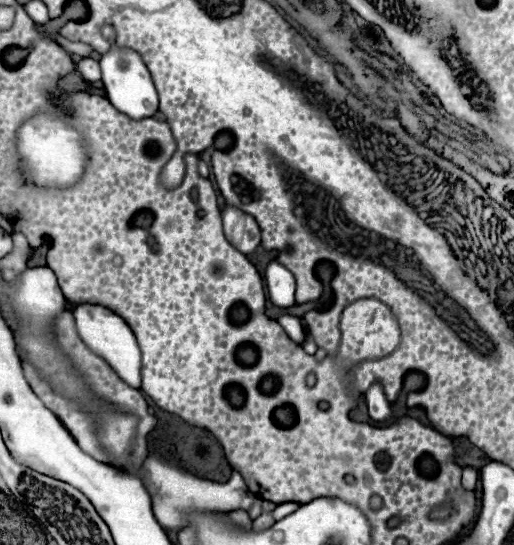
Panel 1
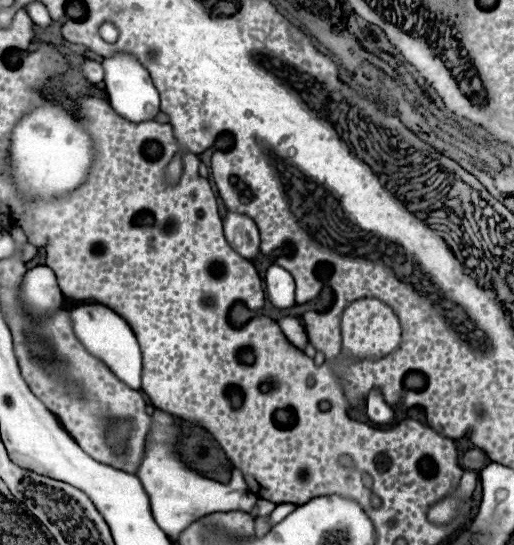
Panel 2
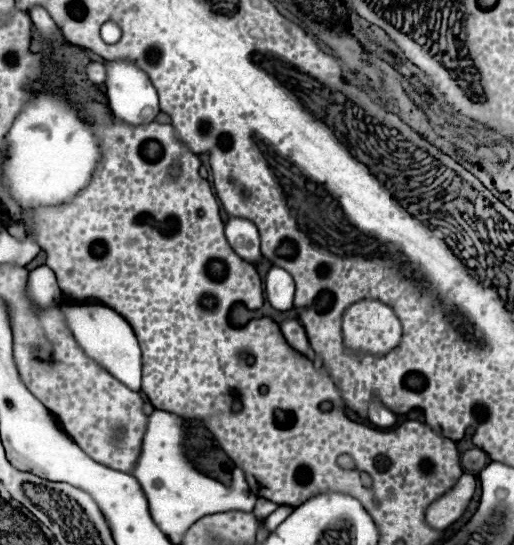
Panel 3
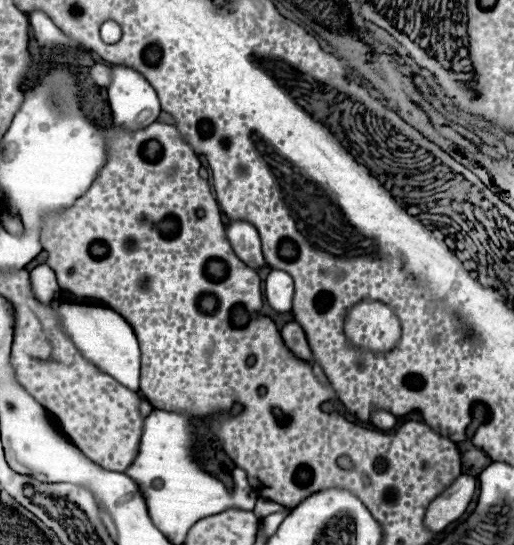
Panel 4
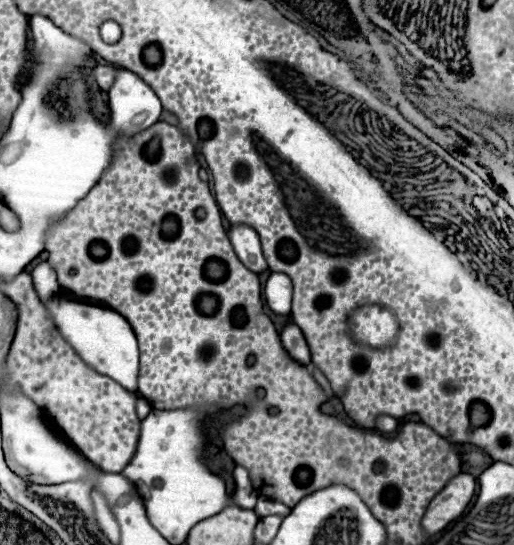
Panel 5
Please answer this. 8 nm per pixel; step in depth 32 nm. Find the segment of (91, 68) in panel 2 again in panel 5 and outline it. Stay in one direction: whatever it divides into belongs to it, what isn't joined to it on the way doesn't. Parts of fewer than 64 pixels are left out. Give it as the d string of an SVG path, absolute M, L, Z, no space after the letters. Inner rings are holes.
M96 66L94 68L94 76L96 76L102 90L112 88L112 84L116 80L116 74L118 74L118 66Z

